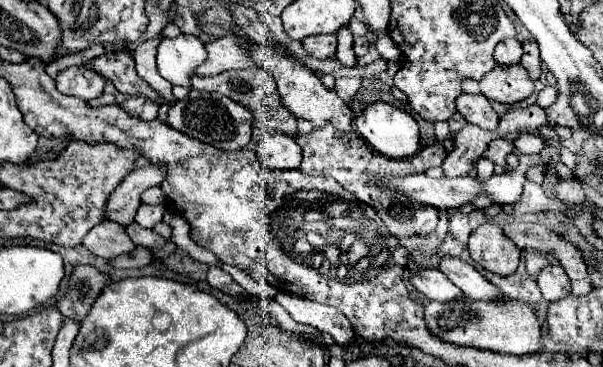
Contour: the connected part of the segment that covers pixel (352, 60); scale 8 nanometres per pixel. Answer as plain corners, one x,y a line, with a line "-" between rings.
342,29
342,33
338,33
338,49
336,49
336,59
344,65
344,67
356,67
358,65
358,57
352,51
352,35
348,29

